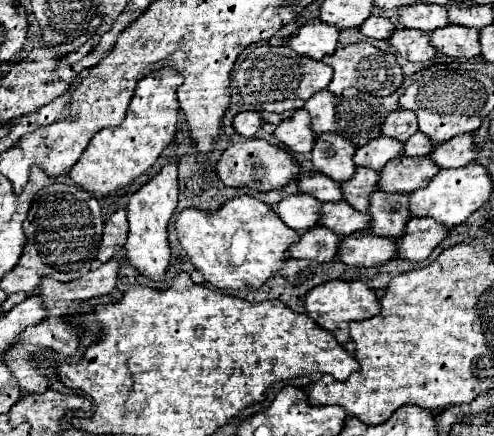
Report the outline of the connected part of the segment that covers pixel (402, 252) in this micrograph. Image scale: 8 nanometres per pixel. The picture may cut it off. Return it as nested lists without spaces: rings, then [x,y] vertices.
[[[412,218],[406,232],[398,238],[398,256],[406,260],[426,260],[432,250],[448,238],[450,228],[438,224],[434,218]]]

